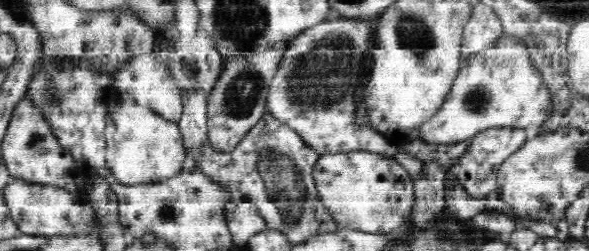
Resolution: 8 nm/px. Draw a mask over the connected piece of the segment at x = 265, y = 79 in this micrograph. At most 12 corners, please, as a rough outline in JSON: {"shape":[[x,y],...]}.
{"shape":[[283,52],[224,58],[207,135],[232,152],[266,114]]}

